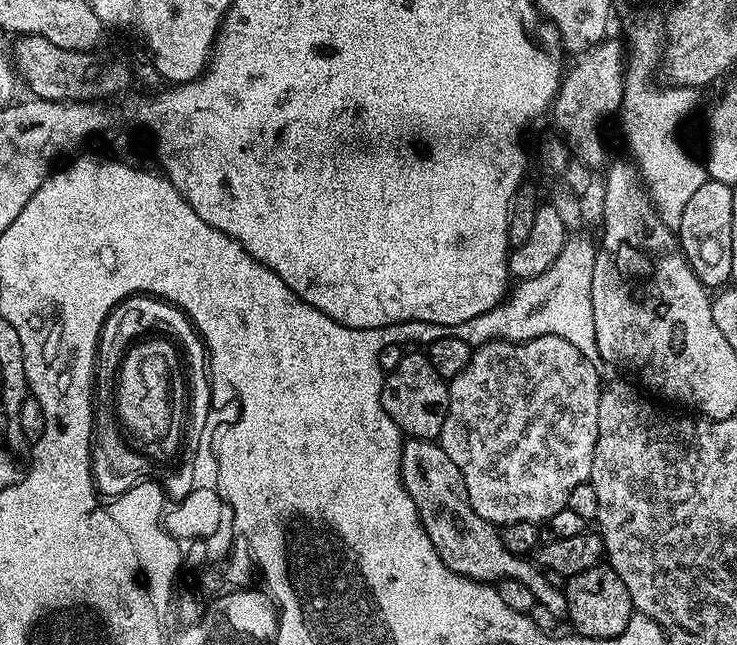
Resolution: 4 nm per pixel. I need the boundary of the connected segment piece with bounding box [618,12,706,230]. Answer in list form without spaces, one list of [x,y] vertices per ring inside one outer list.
[[[648,12],[648,16],[636,16],[636,20],[632,20],[632,28],[623,26],[622,30],[624,34],[632,32],[632,35],[626,38],[630,57],[626,62],[624,100],[620,104],[618,119],[624,127],[628,148],[636,159],[635,171],[648,193],[648,199],[652,201],[652,207],[667,228],[676,230],[680,227],[686,204],[693,197],[694,190],[698,190],[698,186],[702,186],[706,179],[705,165],[701,161],[699,164],[676,137],[676,127],[680,119],[695,106],[697,93],[691,88],[675,86],[663,86],[655,91],[648,85],[652,71],[655,68],[657,71],[664,42],[664,35],[660,33],[660,20],[656,20],[652,12]]]

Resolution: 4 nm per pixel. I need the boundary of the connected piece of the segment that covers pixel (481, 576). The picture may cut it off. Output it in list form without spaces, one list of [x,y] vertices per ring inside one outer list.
[[[411,438],[405,439],[404,454],[406,457],[404,483],[410,496],[414,498],[426,534],[442,560],[457,572],[461,572],[462,575],[472,577],[473,580],[495,582],[505,580],[505,578],[514,578],[518,582],[522,582],[524,586],[530,586],[537,605],[549,609],[558,622],[563,621],[568,615],[568,603],[564,597],[564,588],[560,586],[555,588],[551,584],[553,581],[531,559],[510,554],[510,550],[506,550],[506,546],[502,546],[502,538],[497,525],[486,522],[474,510],[474,506],[470,506],[466,494],[466,482],[462,478],[462,470],[458,470],[458,466],[454,462],[450,462],[450,454],[446,454],[446,450],[442,450],[439,443]]]

